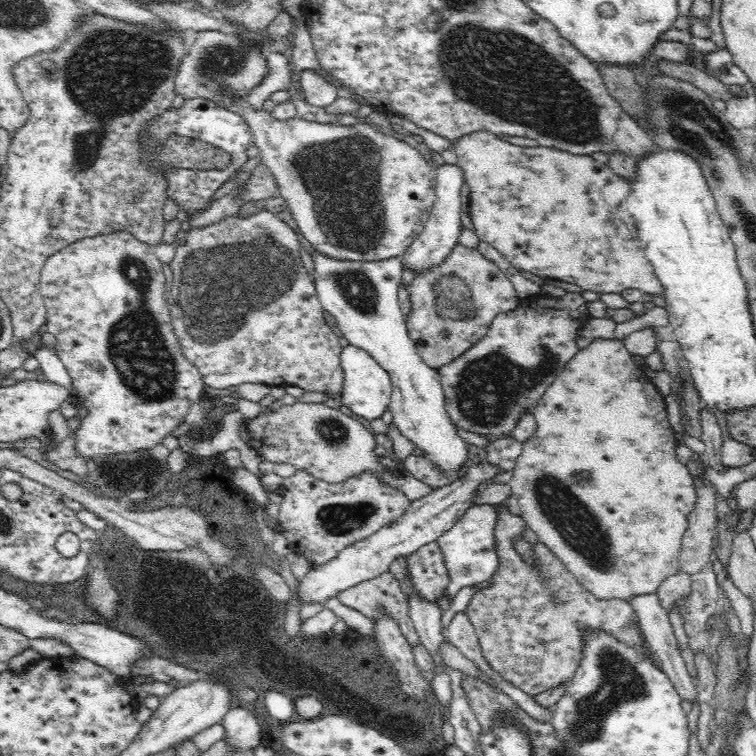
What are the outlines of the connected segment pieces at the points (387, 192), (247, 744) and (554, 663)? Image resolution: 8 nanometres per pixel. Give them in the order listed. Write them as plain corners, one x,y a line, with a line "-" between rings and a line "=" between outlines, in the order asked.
239,98
238,101
233,102
236,112
246,121
246,125
251,130
253,136
253,142
258,146
259,156
261,162
266,165
273,174
273,178
277,182
277,190
279,190
282,198
286,200
286,204
290,209
291,215
296,220
296,230
302,234
302,238
308,240
308,244
314,248
316,252
336,259
368,259
373,261
376,259
389,259
390,257
396,257
394,254
398,254
398,257
404,254
404,250
410,247
410,242
415,242
419,239
423,229
423,224
427,219
427,212
431,209
431,206
436,202
435,193
435,180
436,180
436,166
428,165
428,162
424,156
420,155
416,149
408,145
404,141
401,141
392,136
386,136
382,132
372,129
368,122
360,122
353,126
343,126
333,122
332,124
320,124
320,122
308,122
308,120
300,120
298,117
292,118
292,120
277,120
271,113
265,109
254,109
250,103
246,102
246,99
=
232,707
219,722
224,726
224,744
234,750
245,750
264,743
258,718
248,708
=
498,508
495,524
497,563
490,582
470,599
465,615
476,633
482,656
493,672
518,690
540,694
572,676
584,654
588,633
603,630
648,660
650,650
637,624
637,614
624,599
600,599
584,588
544,544
529,542
536,565
528,563
515,546
527,524
508,508

